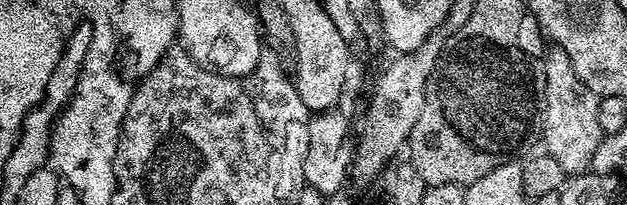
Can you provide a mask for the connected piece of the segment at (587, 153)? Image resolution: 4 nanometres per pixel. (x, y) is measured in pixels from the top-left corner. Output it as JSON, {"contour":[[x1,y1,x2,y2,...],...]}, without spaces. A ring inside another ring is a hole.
{"contour":[[556,46,551,47,546,61,540,64,540,72,544,77,544,115,540,120,540,132,542,128,542,140,546,143,545,155,556,158,567,176,589,172,592,158,603,138,598,121,600,98,588,90,580,78,576,78,568,56]]}

